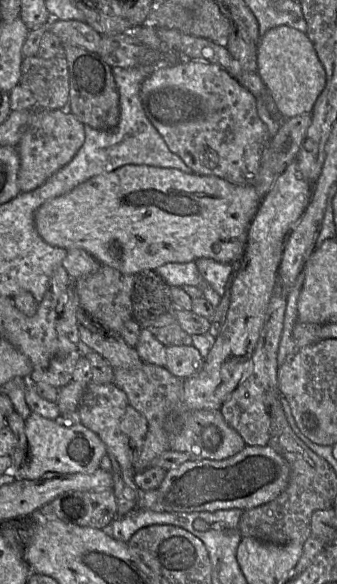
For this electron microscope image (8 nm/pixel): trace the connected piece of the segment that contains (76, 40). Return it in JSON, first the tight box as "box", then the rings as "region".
{"box":[48,20,101,52],"region":[[[51,20],[48,30],[54,33],[62,44],[81,47],[90,52],[98,51],[101,35],[85,22],[76,20]]]}

